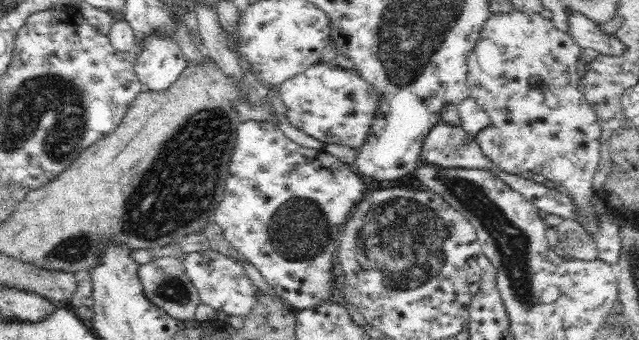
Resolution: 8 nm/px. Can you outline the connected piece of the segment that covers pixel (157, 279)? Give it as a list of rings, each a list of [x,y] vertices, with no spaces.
[[[160,257],[146,264],[138,264],[137,275],[149,301],[179,321],[194,320],[195,308],[201,303],[198,290],[187,276],[181,257]]]

